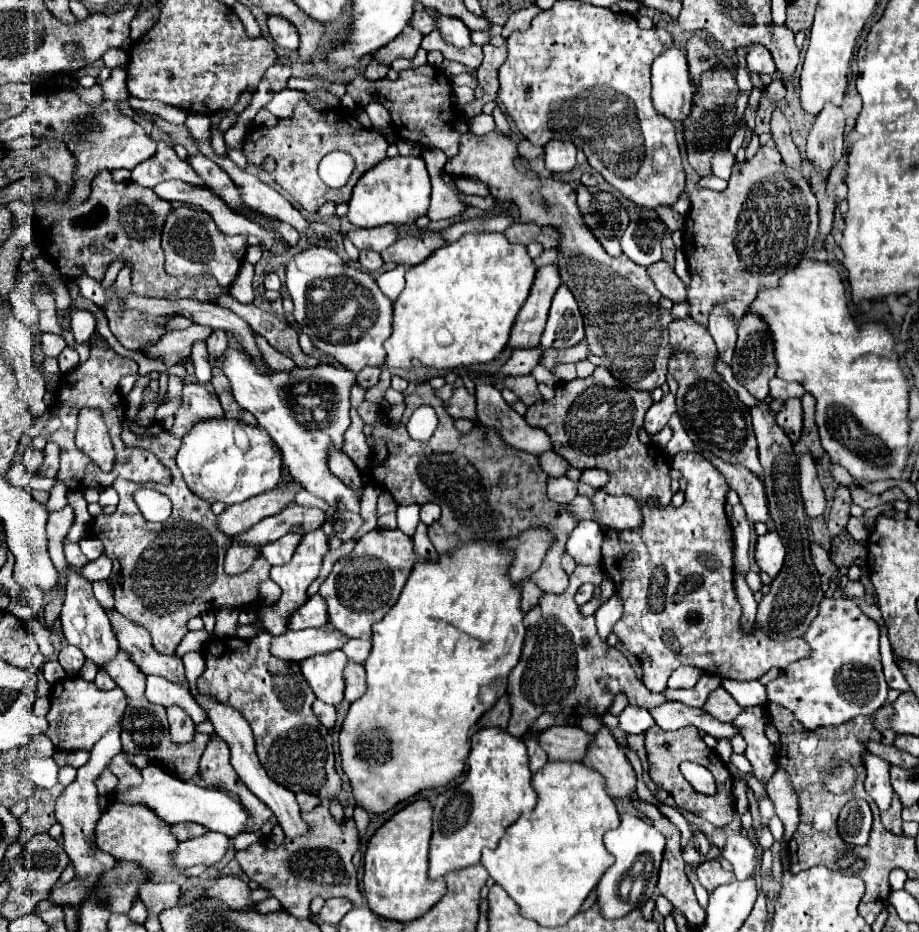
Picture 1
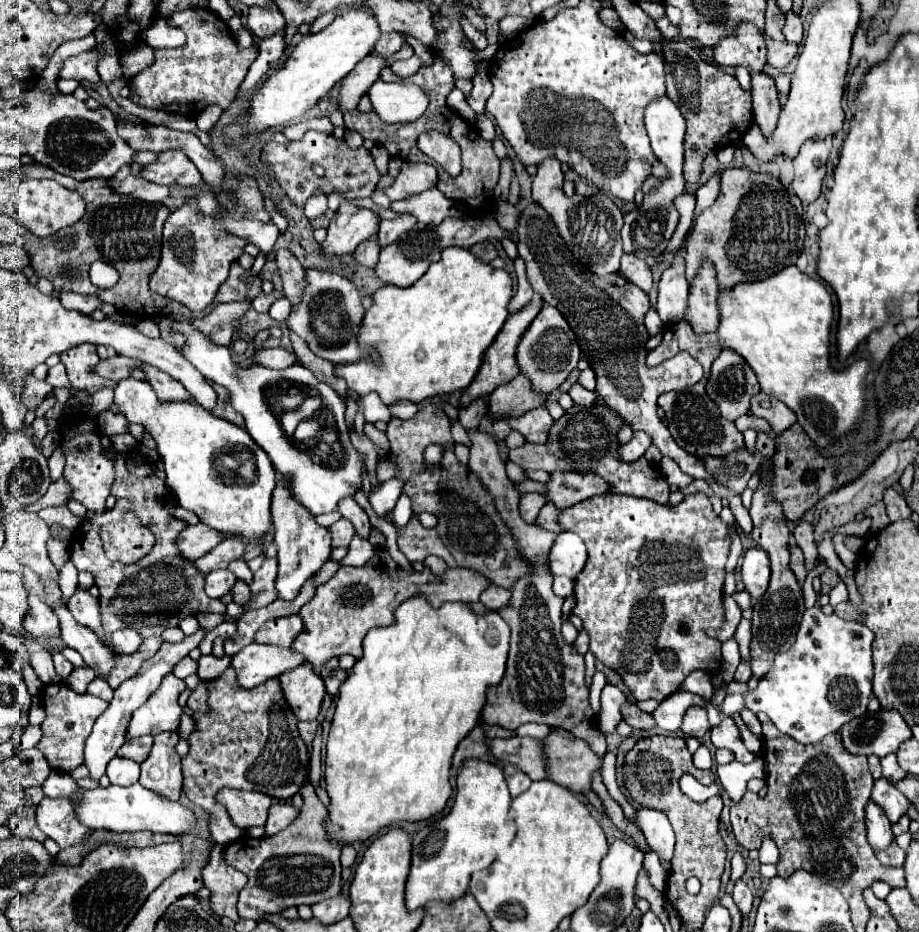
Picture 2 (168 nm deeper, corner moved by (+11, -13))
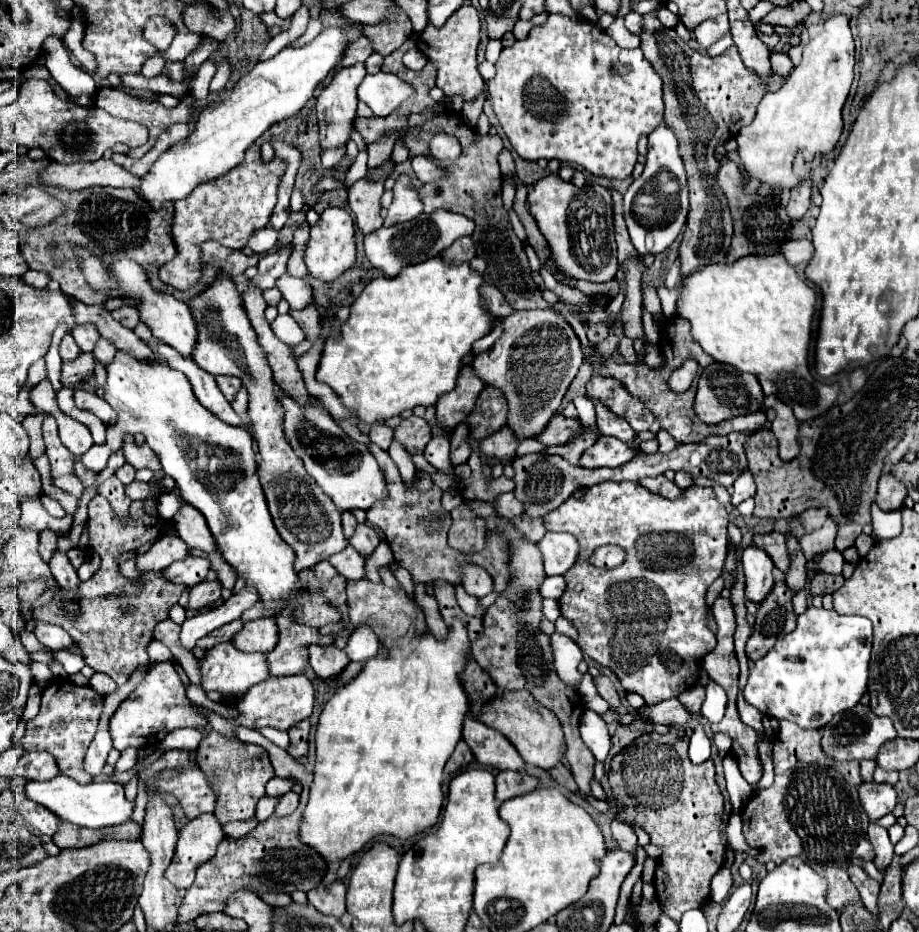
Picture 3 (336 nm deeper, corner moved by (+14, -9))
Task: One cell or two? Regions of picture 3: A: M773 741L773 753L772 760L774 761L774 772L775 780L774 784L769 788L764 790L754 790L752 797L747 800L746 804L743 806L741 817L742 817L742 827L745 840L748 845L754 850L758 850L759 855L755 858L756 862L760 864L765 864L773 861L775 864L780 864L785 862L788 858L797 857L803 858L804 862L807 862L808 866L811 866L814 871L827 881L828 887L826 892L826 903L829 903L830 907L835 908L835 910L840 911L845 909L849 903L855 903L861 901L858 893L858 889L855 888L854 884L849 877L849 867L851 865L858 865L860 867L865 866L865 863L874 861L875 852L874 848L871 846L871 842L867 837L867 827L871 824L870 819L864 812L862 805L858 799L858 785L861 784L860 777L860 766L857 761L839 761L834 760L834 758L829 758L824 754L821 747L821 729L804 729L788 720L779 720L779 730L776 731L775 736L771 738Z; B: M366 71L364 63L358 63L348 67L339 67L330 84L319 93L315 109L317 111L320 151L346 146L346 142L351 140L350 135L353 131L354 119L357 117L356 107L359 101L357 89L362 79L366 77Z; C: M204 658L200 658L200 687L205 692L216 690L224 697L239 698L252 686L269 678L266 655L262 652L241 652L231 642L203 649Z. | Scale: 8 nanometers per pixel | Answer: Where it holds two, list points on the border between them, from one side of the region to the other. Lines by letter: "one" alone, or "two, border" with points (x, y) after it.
A: one
B: one
C: one

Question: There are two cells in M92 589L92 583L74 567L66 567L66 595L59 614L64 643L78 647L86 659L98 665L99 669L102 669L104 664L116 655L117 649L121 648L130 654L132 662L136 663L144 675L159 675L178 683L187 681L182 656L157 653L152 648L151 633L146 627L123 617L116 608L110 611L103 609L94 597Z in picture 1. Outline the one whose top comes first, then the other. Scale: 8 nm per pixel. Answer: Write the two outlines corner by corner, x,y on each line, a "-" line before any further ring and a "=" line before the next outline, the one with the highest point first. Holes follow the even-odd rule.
66,567
66,595
59,621
65,638
64,643
78,647
86,659
90,659
98,665
99,669
102,669
104,664
116,655
119,644
105,609
94,597
92,589
92,583
79,574
74,567
=
116,608
105,612
119,648
130,654
132,662
136,663
144,675
159,675
178,683
187,681
182,656
157,653
152,648
151,633
146,627
123,617

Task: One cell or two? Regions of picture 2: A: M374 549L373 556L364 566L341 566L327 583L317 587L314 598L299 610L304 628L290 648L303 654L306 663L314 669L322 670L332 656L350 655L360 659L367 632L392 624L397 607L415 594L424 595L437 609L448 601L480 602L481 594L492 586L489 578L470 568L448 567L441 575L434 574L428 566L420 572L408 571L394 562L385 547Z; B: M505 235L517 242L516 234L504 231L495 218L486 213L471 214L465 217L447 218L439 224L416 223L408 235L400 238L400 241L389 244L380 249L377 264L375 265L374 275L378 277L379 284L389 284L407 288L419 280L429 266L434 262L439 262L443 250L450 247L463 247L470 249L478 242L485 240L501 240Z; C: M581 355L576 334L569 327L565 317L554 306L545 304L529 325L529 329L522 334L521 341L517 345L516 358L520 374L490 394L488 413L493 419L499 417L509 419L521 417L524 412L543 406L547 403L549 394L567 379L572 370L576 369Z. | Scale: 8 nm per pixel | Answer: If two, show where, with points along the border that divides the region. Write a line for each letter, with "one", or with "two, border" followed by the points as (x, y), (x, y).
A: one
B: one
C: two, border (520, 373), (523, 373), (529, 379), (535, 389), (548, 395)

